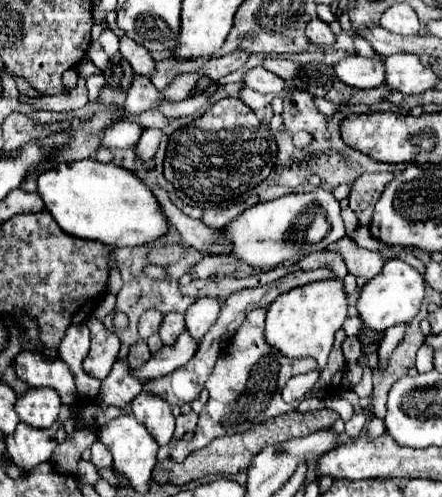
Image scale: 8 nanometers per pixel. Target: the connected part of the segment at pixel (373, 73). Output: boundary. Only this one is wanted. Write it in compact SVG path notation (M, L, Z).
M348 56L334 64L336 76L350 88L376 88L384 84L382 58L370 60L362 56Z

